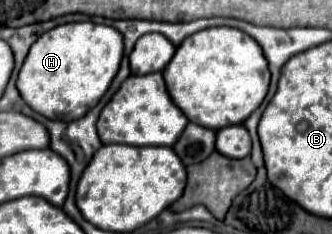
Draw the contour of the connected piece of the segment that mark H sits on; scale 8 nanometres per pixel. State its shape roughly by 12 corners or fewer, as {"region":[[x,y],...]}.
{"region":[[61,24],[31,46],[17,90],[71,122],[115,78],[123,36]]}

